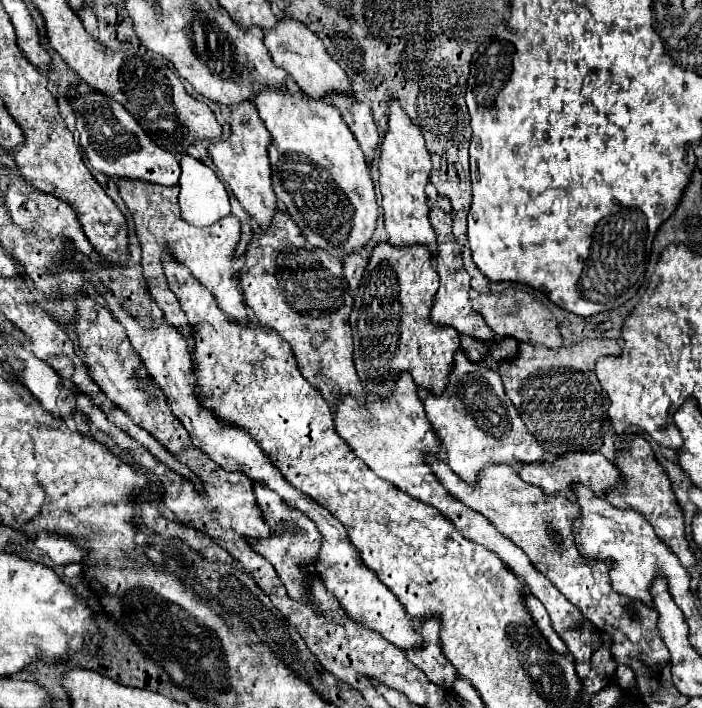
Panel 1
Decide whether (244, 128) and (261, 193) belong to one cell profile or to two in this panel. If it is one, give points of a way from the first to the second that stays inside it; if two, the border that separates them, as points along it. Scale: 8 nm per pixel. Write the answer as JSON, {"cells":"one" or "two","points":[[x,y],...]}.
{"cells":"one","points":[[258,183]]}

